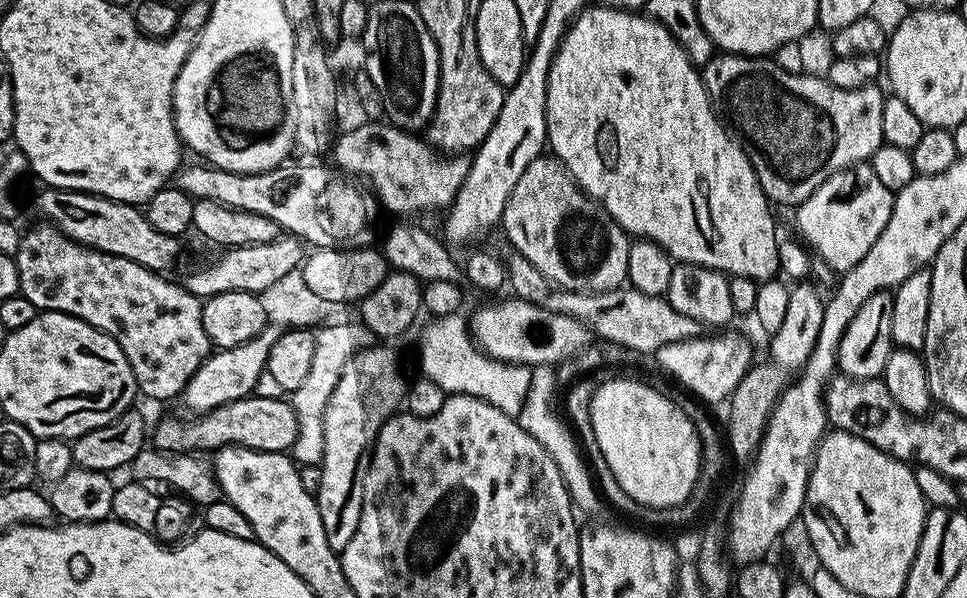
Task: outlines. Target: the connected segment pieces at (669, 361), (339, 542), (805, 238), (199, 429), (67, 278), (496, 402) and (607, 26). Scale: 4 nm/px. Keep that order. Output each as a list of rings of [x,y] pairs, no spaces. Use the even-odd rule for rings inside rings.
[[[707,334],[670,342],[670,346],[662,346],[655,352],[654,360],[660,363],[662,371],[669,372],[680,383],[681,389],[687,390],[701,401],[727,401],[754,363],[752,348],[746,341],[727,340],[724,336]]]
[[[373,346],[355,352],[346,362],[342,374],[338,378],[338,386],[334,386],[334,394],[330,394],[330,402],[326,402],[326,415],[322,418],[322,438],[324,453],[319,466],[322,470],[322,486],[315,492],[316,505],[322,514],[322,527],[326,530],[326,542],[330,542],[330,550],[337,554],[346,550],[350,538],[354,538],[354,530],[358,530],[358,518],[362,514],[362,490],[364,475],[368,462],[372,458],[372,450],[376,447],[376,439],[382,426],[390,417],[397,415],[396,408],[405,403],[409,381],[404,380],[404,372],[400,369],[400,360],[392,346]]]
[[[871,163],[851,164],[826,178],[826,182],[822,182],[822,186],[818,186],[810,198],[795,205],[799,239],[819,259],[825,260],[833,273],[849,272],[858,262],[862,262],[862,258],[866,258],[866,250],[870,250],[870,246],[874,246],[874,238],[882,234],[890,218],[893,199],[894,194],[882,186]]]
[[[260,395],[243,396],[241,400],[226,402],[214,410],[188,418],[192,420],[183,420],[180,416],[168,416],[165,420],[157,422],[156,433],[153,436],[151,433],[150,436],[151,443],[163,452],[208,454],[217,448],[227,448],[229,444],[237,444],[239,448],[249,448],[259,452],[287,453],[294,446],[294,438],[298,436],[298,418],[287,399],[279,395],[276,395],[277,397]]]
[[[40,222],[37,228],[32,228],[29,232],[25,231],[18,242],[16,251],[16,265],[18,266],[18,282],[20,283],[20,295],[30,301],[38,310],[46,312],[61,312],[70,314],[74,318],[84,320],[90,326],[94,326],[98,331],[113,336],[122,350],[126,354],[126,362],[130,362],[130,370],[136,379],[136,387],[141,393],[144,392],[152,400],[168,400],[171,396],[179,397],[184,388],[190,382],[190,378],[202,366],[202,362],[213,351],[214,345],[209,338],[206,328],[203,326],[203,303],[201,297],[194,295],[184,287],[183,283],[167,280],[167,275],[154,272],[151,268],[142,266],[138,262],[130,262],[130,258],[122,258],[114,254],[106,254],[97,248],[87,248],[85,244],[77,244],[71,240],[66,233],[61,232],[59,228],[53,228],[47,222]]]
[[[455,314],[428,320],[430,322],[420,336],[420,368],[424,371],[421,373],[438,382],[445,394],[473,396],[502,410],[502,414],[519,417],[522,402],[526,402],[526,394],[530,390],[532,368],[527,364],[507,364],[487,356],[472,339],[469,329],[460,325],[459,318]]]
[[[603,6],[585,8],[569,26],[550,66],[550,78],[546,90],[546,114],[548,115],[547,147],[551,155],[563,164],[564,169],[580,185],[580,189],[597,201],[625,232],[636,238],[653,240],[659,248],[667,250],[673,261],[682,264],[701,264],[725,273],[729,277],[748,276],[754,281],[763,282],[773,279],[781,271],[778,235],[776,236],[776,224],[772,221],[773,205],[765,196],[756,172],[752,169],[752,163],[736,143],[733,133],[729,129],[727,132],[720,125],[721,117],[712,106],[712,99],[708,96],[701,69],[689,60],[684,47],[672,37],[666,26],[636,10]]]

